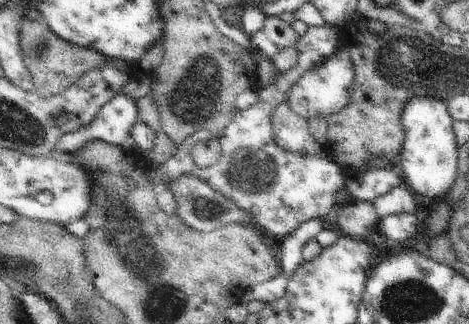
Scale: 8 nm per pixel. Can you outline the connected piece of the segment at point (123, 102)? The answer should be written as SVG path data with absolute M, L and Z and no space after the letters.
M119 92L99 111L90 125L64 134L55 144L54 150L64 152L67 158L71 158L91 141L105 141L126 148L134 124L139 122L136 102Z

